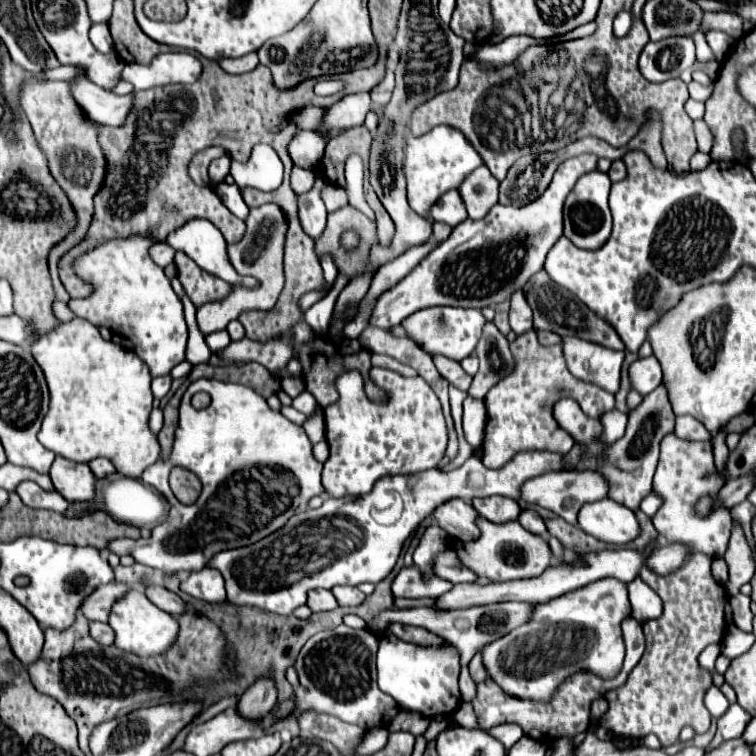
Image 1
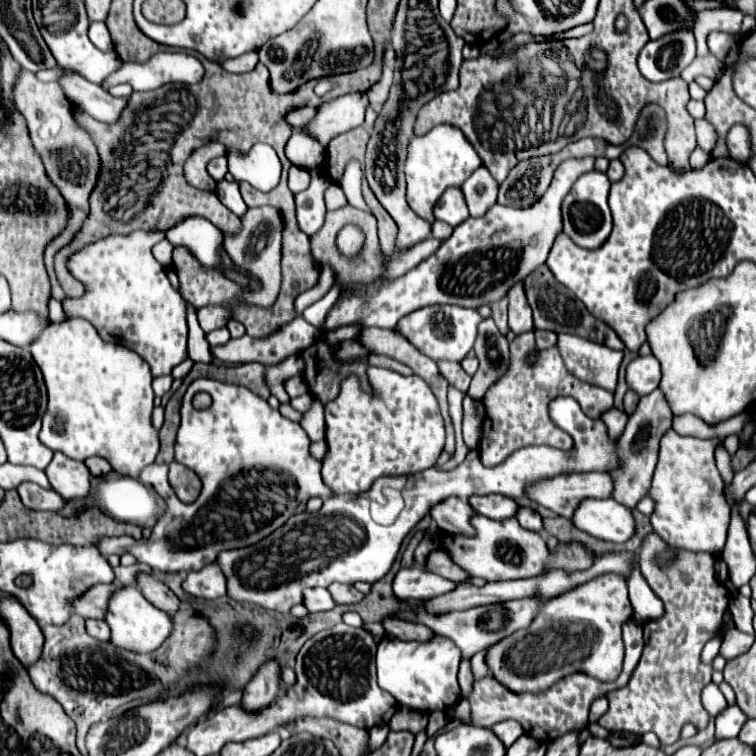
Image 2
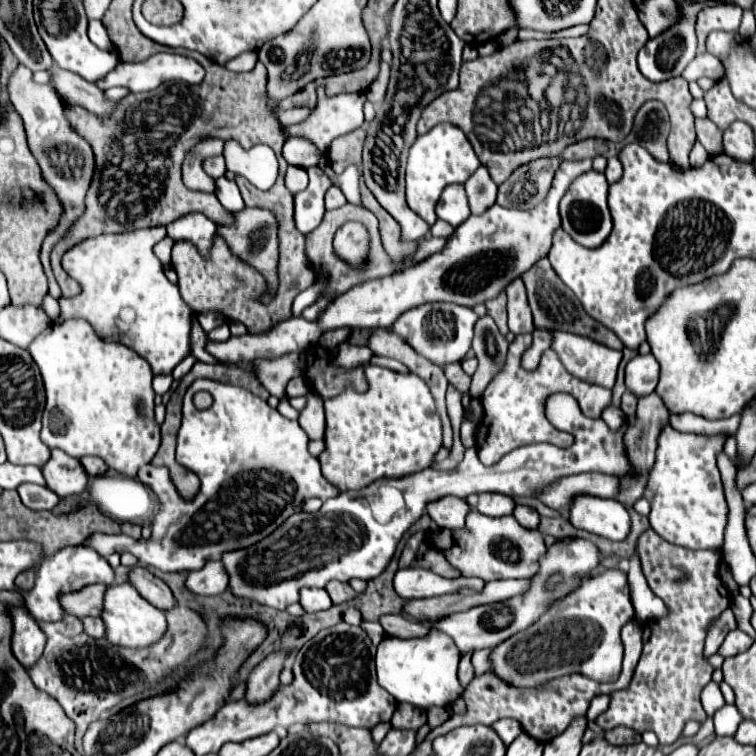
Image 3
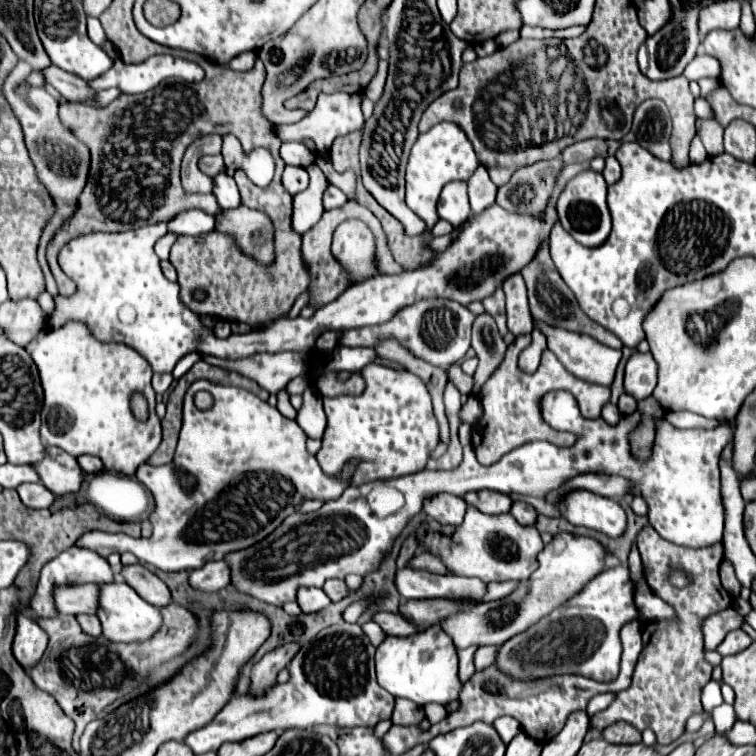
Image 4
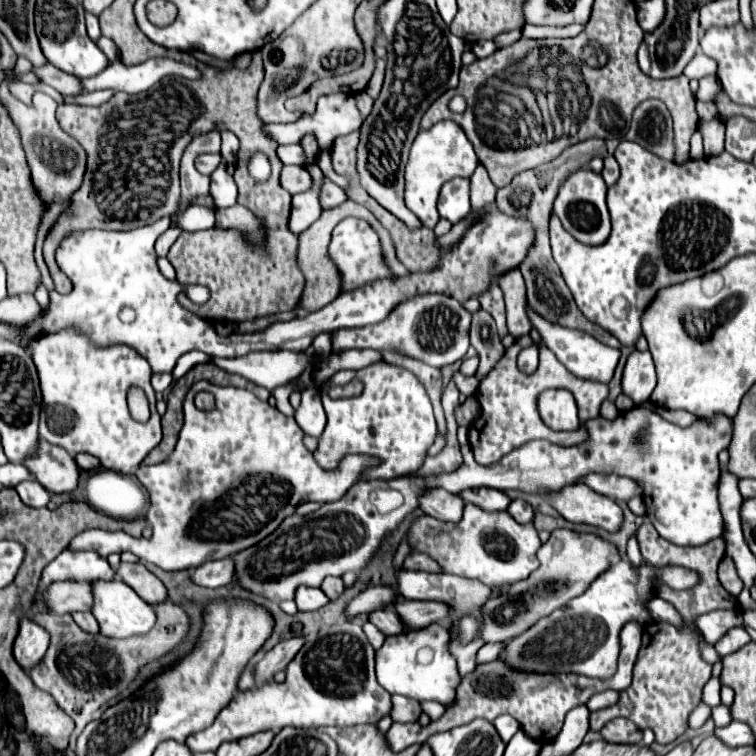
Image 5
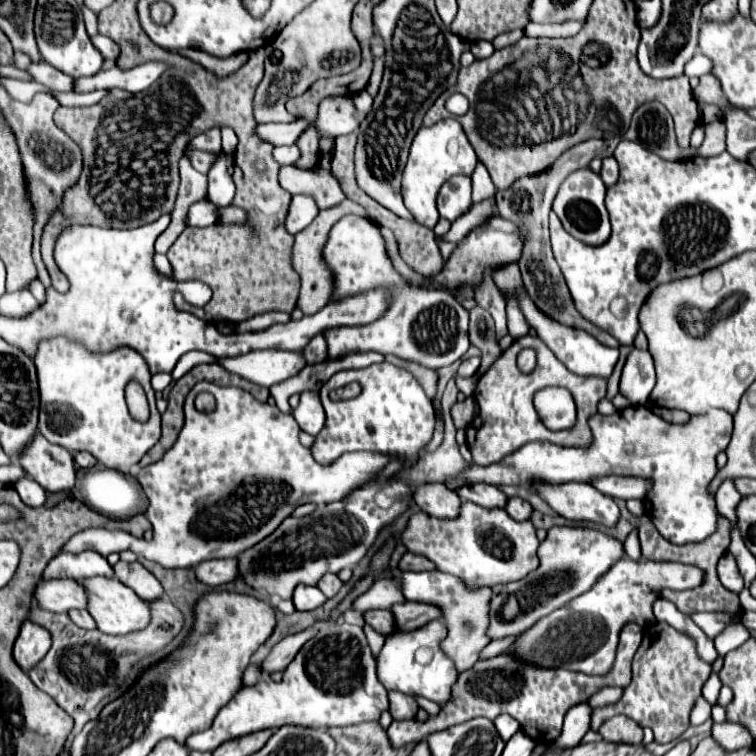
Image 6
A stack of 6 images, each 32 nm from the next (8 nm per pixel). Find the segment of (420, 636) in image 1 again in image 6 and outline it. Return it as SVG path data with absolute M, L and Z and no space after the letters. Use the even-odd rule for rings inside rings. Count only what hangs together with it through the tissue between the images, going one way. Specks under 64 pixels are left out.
M366 610L362 612L362 616L364 616L364 622L370 624L376 632L384 636L394 632L394 618L390 610Z

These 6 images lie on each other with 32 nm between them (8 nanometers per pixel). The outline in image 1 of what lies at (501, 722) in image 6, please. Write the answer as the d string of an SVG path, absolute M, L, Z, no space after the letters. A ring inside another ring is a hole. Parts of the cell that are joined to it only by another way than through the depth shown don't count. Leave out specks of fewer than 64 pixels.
M506 722L506 726L494 726L494 728L490 728L490 734L494 738L498 738L504 744L504 748L508 750L508 748L512 748L522 738L524 732L520 730L520 726Z

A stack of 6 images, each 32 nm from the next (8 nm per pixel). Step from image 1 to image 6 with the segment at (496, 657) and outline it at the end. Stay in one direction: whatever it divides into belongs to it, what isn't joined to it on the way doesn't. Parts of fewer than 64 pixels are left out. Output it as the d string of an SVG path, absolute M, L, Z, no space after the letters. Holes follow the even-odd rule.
M618 560L594 586L592 590L576 596L564 608L554 610L534 624L520 640L510 648L520 660L546 666L546 668L566 668L584 674L606 674L614 662L618 634L628 622L646 626L654 622L652 604L660 598L664 590L664 574L684 574L680 570L682 562L648 562L648 560Z

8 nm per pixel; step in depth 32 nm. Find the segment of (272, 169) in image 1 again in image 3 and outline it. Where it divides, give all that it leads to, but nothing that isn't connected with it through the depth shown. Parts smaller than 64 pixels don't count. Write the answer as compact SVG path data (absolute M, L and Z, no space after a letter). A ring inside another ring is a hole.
M236 140L224 142L226 168L234 174L242 174L260 190L269 190L276 182L279 164L268 146L254 146L252 150L242 150Z

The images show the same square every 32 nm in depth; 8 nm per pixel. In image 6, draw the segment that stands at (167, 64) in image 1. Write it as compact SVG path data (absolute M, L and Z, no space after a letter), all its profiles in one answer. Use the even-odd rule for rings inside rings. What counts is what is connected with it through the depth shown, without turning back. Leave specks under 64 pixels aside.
M146 62L132 70L120 70L118 66L114 66L112 70L98 72L88 78L78 78L76 86L72 86L72 90L74 92L94 92L94 90L124 88L124 90L136 94L136 92L148 90L166 68L168 66L162 62Z

